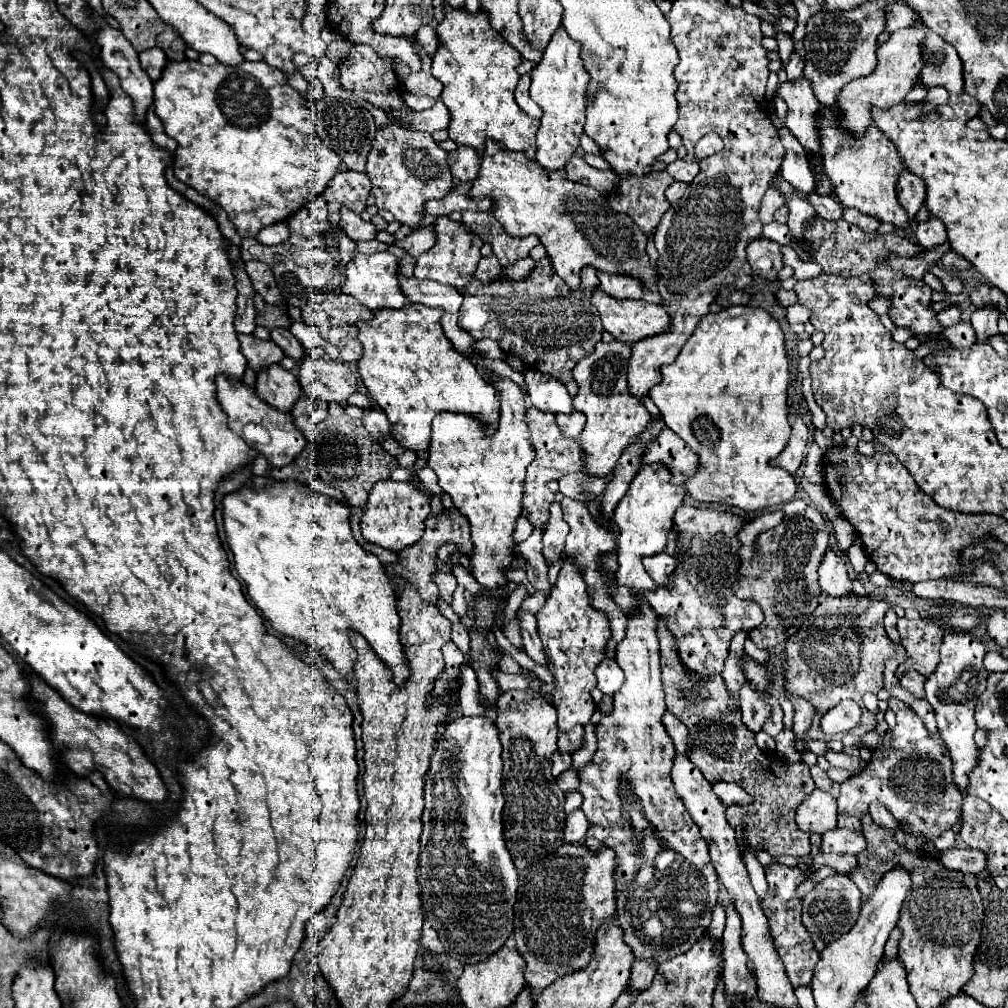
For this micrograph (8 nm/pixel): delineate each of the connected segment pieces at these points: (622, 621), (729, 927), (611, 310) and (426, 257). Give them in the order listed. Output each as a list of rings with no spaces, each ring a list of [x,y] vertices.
[[[564,498],[560,504],[562,504],[562,510],[564,510],[564,520],[570,526],[570,534],[568,534],[566,546],[564,546],[564,556],[572,556],[574,564],[580,566],[580,570],[582,570],[582,574],[586,578],[586,584],[588,584],[588,592],[592,596],[590,604],[596,610],[602,610],[610,618],[612,638],[606,644],[606,656],[614,658],[614,650],[616,650],[618,642],[622,642],[622,638],[626,638],[626,616],[622,614],[622,610],[610,598],[610,592],[608,592],[608,586],[606,586],[606,578],[600,572],[600,556],[614,550],[614,532],[610,532],[604,526],[596,524],[584,502],[578,502],[578,500],[572,500],[572,498]]]
[[[734,902],[726,906],[726,916],[728,920],[722,936],[722,944],[724,944],[722,980],[726,986],[726,996],[730,1006],[738,1006],[740,1000],[736,998],[736,994],[746,994],[748,998],[756,996],[756,978],[748,968],[748,958],[746,958],[746,952],[742,950],[742,942],[740,942],[742,920]]]
[[[594,288],[590,302],[600,312],[604,330],[622,342],[638,342],[660,334],[668,330],[670,324],[670,316],[664,306],[646,300],[610,298],[608,294],[602,294],[600,288]]]
[[[450,216],[436,218],[434,234],[436,234],[436,244],[416,258],[414,276],[436,280],[440,284],[448,284],[458,290],[464,288],[468,284],[470,276],[476,272],[476,264],[480,260],[480,248],[484,242],[476,234],[472,234],[462,222],[456,222]]]

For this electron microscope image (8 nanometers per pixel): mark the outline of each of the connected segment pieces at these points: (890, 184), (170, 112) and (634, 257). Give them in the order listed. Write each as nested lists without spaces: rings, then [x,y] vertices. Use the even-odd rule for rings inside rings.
[[[836,106],[822,108],[818,114],[818,134],[824,154],[822,166],[834,186],[834,194],[838,196],[840,204],[858,208],[860,212],[876,216],[884,222],[892,222],[894,226],[908,226],[908,214],[902,210],[896,198],[896,180],[904,170],[904,164],[894,144],[876,126],[866,128],[864,136],[854,136],[848,130],[836,128],[836,112],[840,112]]]
[[[198,60],[166,62],[166,66],[162,70],[162,78],[158,82],[154,82],[154,112],[164,122],[166,134],[172,136],[178,142],[176,158],[174,158],[174,174],[176,174],[176,178],[180,182],[192,186],[198,194],[204,194],[210,200],[214,200],[216,204],[220,204],[226,210],[228,218],[232,220],[232,224],[236,226],[236,230],[238,230],[238,234],[242,238],[256,238],[258,232],[264,226],[270,226],[270,224],[276,224],[276,222],[282,222],[282,220],[290,218],[296,210],[300,210],[302,206],[306,206],[314,196],[322,194],[328,188],[330,180],[338,172],[338,166],[342,164],[342,160],[338,158],[338,154],[334,154],[334,150],[326,148],[322,144],[322,140],[318,138],[318,134],[314,130],[314,112],[306,106],[306,100],[308,100],[308,96],[304,92],[292,88],[288,84],[288,76],[282,70],[272,68],[266,62],[242,62],[238,66],[222,66],[222,64],[204,66]]]
[[[486,140],[470,196],[490,198],[494,202],[494,218],[510,236],[522,238],[536,234],[546,246],[556,274],[566,280],[568,286],[576,288],[580,284],[580,268],[590,264],[602,272],[630,274],[654,290],[656,268],[650,266],[644,252],[648,242],[644,232],[626,214],[614,212],[594,188],[566,180],[566,170],[550,172],[536,160],[526,158],[524,152],[510,152],[496,140]]]

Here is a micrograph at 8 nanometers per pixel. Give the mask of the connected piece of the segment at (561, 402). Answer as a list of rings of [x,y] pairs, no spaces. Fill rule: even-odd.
[[[528,368],[524,372],[524,380],[526,380],[526,392],[532,400],[532,406],[536,406],[538,410],[552,412],[552,414],[574,410],[572,396],[568,394],[566,386],[562,386],[562,382],[558,382],[550,374],[542,374],[538,370]]]

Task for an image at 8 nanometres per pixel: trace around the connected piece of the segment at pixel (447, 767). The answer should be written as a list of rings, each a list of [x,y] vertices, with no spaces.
[[[458,716],[444,726],[436,750],[430,760],[430,770],[424,782],[424,830],[420,836],[420,866],[418,884],[422,912],[438,932],[444,952],[464,964],[482,962],[496,952],[512,934],[514,902],[518,890],[518,872],[504,840],[504,796],[502,796],[502,744],[498,726],[486,716]]]

